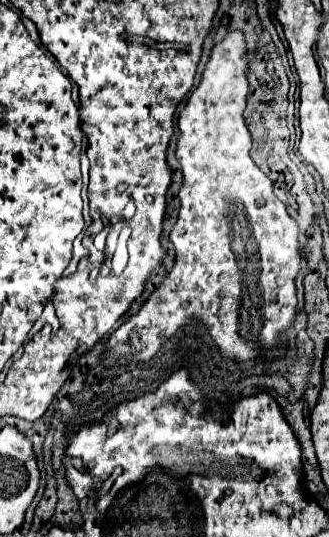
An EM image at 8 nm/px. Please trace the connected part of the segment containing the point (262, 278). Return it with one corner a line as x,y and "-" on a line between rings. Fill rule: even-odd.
239,30
229,32
227,38
213,48
203,78
199,86
191,92
187,106
179,116
181,138
177,142
177,156
185,180
179,190
179,218
171,232
171,242
175,246
177,260
173,270
165,276
163,284
147,298
141,310
135,316
131,316
119,330
113,332
103,352
105,366
125,364
131,358
139,362
151,360
155,352
161,348
161,344
175,336
175,332
185,324
185,320
189,322
191,318
199,318
209,328
211,338
217,342
225,358
245,362
259,356
259,352
273,348
277,336
283,330
287,330
295,320
299,228
297,222
287,214
285,204
277,196
273,196
271,180
253,164
249,156
251,134
243,120
243,110
247,106
249,92
249,84
245,78
245,54
247,48
243,34

